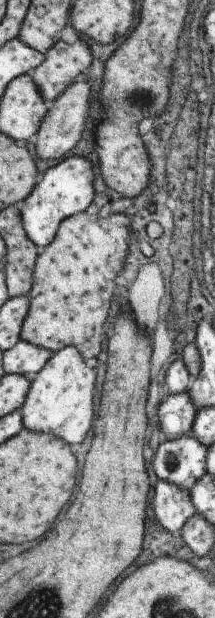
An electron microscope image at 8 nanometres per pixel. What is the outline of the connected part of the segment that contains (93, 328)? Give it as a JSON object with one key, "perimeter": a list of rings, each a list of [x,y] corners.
{"perimeter":[[[83,211],[59,223],[53,240],[39,248],[32,272],[33,284],[28,292],[28,311],[20,328],[21,341],[30,342],[52,353],[61,350],[63,346],[75,346],[83,358],[91,358],[101,352],[101,328],[113,296],[113,280],[123,268],[123,260],[127,256],[127,240],[132,236],[129,228],[129,218],[123,213],[111,213],[107,218],[98,218]]]}

